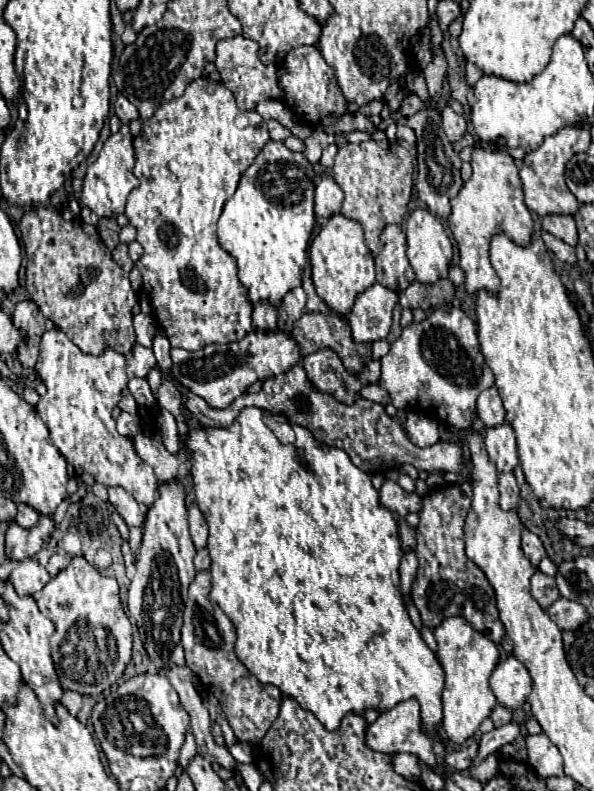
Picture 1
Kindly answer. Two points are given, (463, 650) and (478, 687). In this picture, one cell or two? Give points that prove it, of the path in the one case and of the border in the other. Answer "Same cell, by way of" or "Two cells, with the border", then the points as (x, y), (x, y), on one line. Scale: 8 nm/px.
Same cell, by way of (478, 675)

